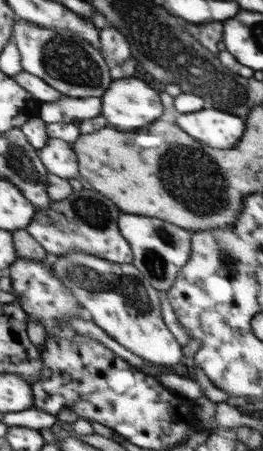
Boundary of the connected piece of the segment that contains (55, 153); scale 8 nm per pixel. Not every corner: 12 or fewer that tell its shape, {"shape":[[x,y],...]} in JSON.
{"shape":[[50,138],[39,152],[50,173],[79,178],[72,142]]}

